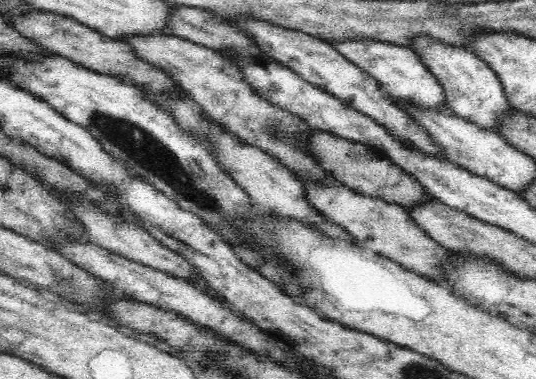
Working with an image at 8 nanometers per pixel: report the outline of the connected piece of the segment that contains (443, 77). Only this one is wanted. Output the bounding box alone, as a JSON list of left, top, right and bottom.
[407,34,512,131]

